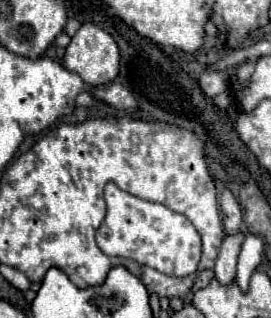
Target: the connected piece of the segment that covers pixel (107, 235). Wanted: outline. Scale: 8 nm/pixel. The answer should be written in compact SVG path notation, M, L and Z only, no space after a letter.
M113 183L105 187L105 203L107 217L97 229L97 245L103 253L135 259L173 277L185 277L197 271L201 257L201 235L185 215L175 213L161 203L151 203L127 191L121 191Z

